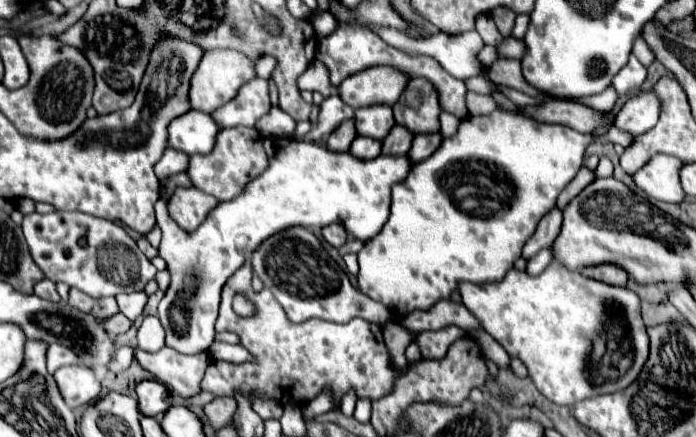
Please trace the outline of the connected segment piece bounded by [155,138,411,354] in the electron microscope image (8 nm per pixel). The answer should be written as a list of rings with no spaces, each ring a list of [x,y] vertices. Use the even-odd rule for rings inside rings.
[[[267,138],[265,152],[269,156],[267,170],[247,182],[239,196],[219,202],[193,232],[179,228],[169,218],[163,198],[155,204],[157,226],[163,232],[159,256],[167,262],[171,274],[171,284],[159,302],[159,320],[167,332],[167,346],[183,354],[197,354],[211,346],[221,288],[261,242],[293,226],[323,228],[335,222],[343,224],[351,236],[365,242],[377,236],[389,218],[391,186],[401,182],[411,170],[409,158],[405,156],[379,156],[363,162],[349,152],[337,154],[317,142],[299,142],[295,138]],[[173,302],[185,306],[185,326],[177,326],[171,320]]]

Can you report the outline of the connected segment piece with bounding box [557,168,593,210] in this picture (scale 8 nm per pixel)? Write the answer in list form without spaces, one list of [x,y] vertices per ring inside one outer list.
[[[581,168],[579,170],[579,174],[573,178],[573,182],[563,190],[563,194],[557,198],[557,208],[559,210],[563,210],[587,184],[591,184],[593,182],[593,172],[591,170],[587,170],[587,168]]]

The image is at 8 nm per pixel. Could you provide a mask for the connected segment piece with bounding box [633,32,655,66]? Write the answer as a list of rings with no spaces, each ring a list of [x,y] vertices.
[[[639,32],[639,36],[633,40],[633,54],[645,64],[645,66],[649,66],[653,60],[655,60],[655,56],[653,56],[653,50],[649,48],[649,44],[645,42],[645,38],[643,38],[643,34]]]

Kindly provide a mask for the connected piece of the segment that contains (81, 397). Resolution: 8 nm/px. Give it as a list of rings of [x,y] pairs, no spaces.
[[[63,366],[55,372],[55,382],[69,408],[83,406],[101,392],[101,382],[87,366]]]

